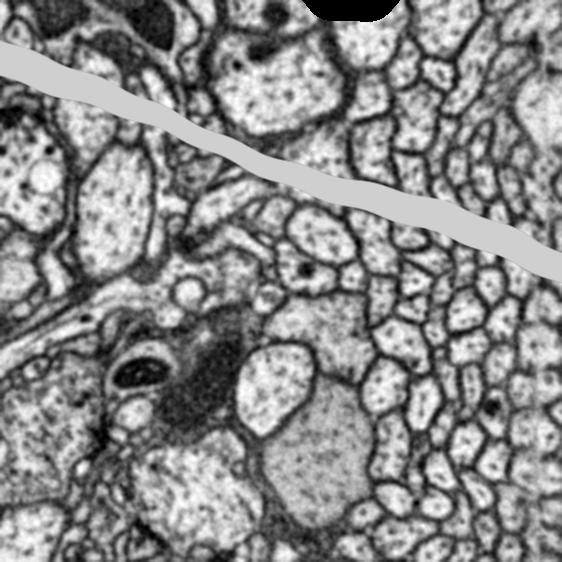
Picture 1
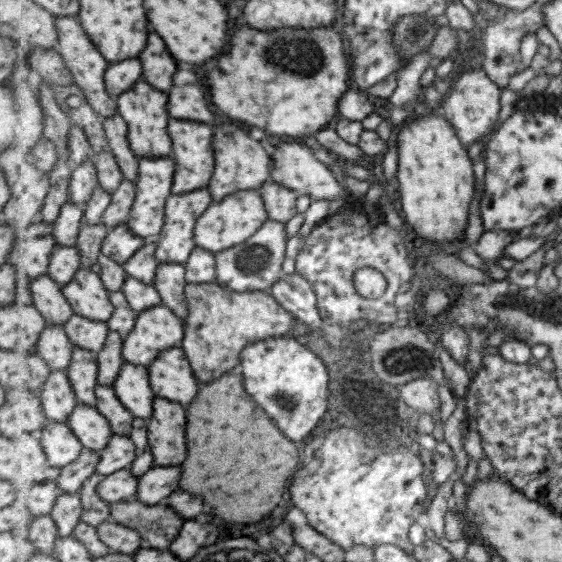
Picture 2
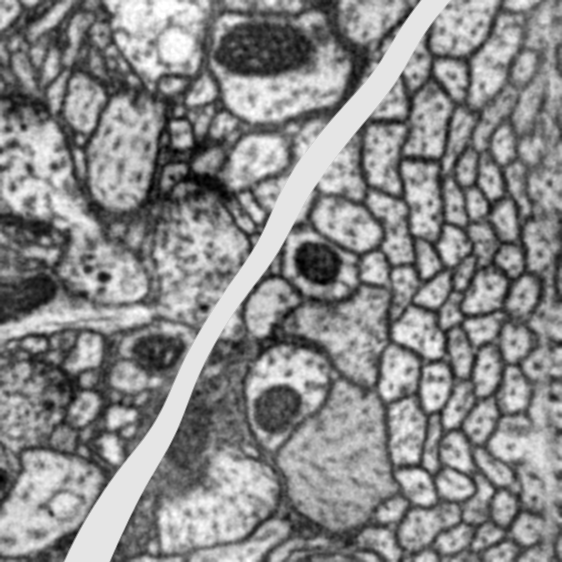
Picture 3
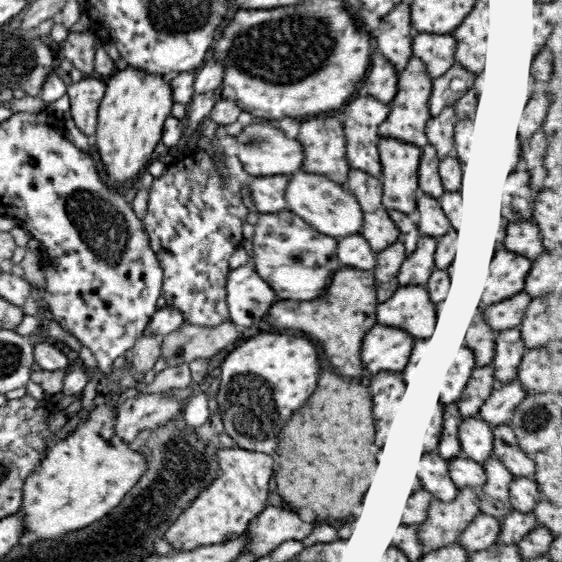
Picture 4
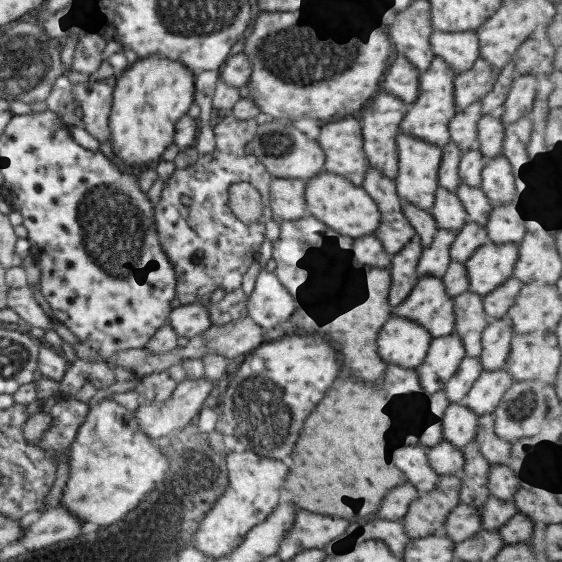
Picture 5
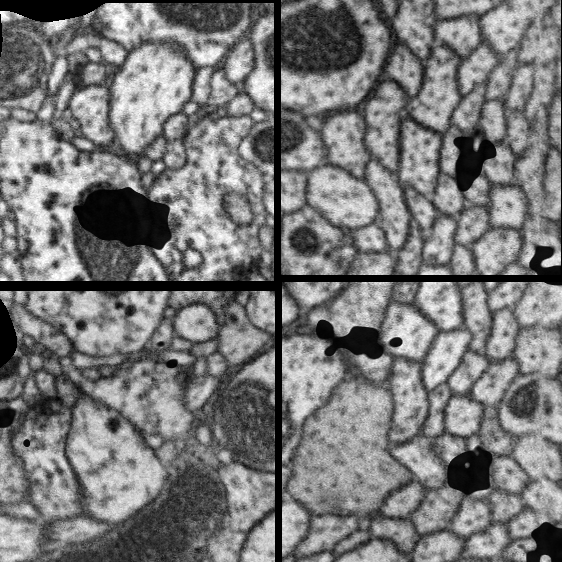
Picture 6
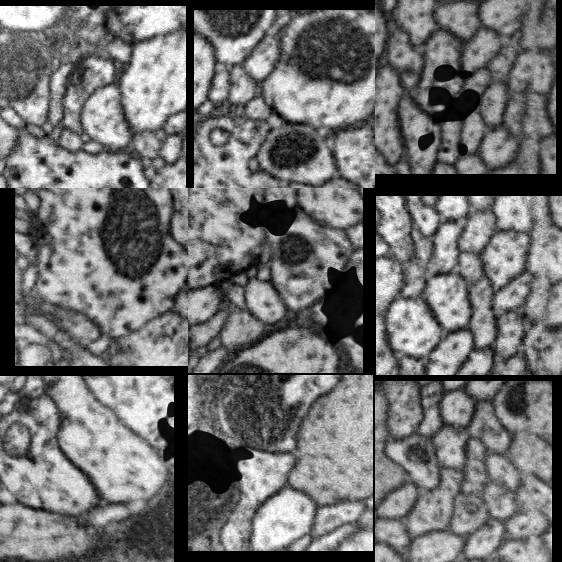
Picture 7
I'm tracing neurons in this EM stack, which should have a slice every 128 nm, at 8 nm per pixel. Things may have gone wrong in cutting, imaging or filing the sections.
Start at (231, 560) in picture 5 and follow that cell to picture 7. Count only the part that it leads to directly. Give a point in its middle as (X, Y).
(288, 515)

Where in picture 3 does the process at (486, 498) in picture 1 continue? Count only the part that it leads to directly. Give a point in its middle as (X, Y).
(503, 476)

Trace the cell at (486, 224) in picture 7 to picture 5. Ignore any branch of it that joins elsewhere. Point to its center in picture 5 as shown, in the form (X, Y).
(472, 234)

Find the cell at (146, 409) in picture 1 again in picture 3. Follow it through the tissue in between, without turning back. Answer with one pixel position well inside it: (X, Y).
(127, 378)

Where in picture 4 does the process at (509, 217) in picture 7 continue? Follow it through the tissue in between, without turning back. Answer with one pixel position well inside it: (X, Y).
(523, 237)

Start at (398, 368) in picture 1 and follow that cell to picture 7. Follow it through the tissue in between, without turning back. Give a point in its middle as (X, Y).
(411, 329)

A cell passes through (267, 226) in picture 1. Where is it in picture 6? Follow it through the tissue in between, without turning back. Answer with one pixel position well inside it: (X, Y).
(288, 188)

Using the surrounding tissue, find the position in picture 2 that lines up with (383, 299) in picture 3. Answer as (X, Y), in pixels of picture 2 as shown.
(187, 293)

